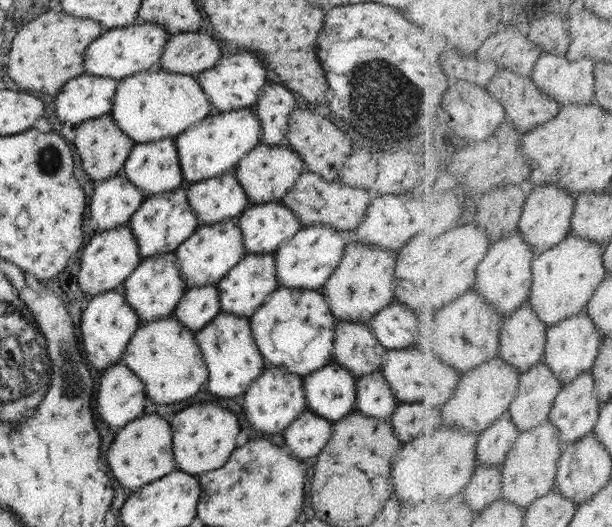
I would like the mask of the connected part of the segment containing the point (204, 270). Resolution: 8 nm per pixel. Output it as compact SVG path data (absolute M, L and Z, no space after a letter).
M234 217L218 223L200 224L190 237L174 249L176 265L179 267L179 275L185 281L186 289L217 284L218 280L246 254L238 221L239 218Z

